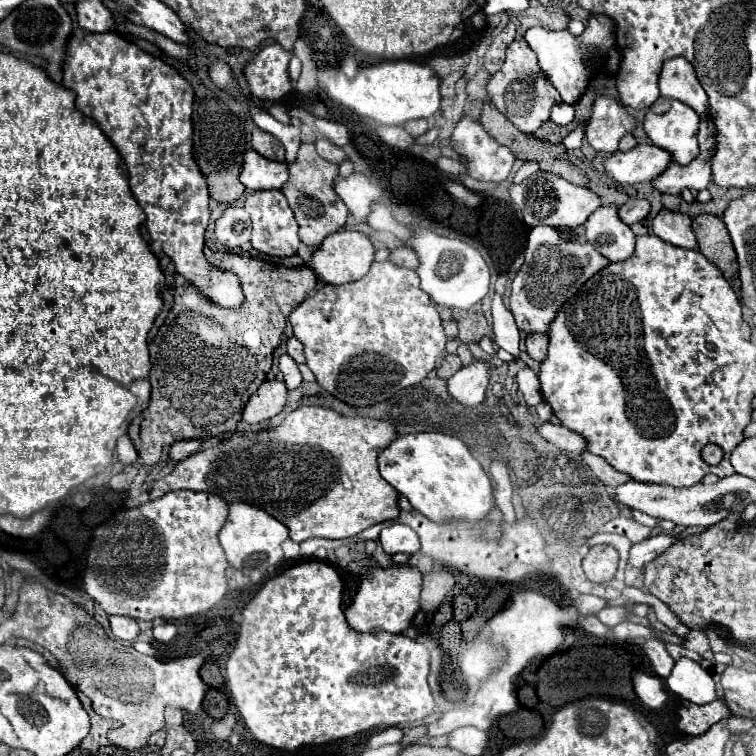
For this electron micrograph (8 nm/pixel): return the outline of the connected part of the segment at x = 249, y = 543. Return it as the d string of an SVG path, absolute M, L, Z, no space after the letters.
M234 502L234 504L230 504L228 520L222 526L222 530L218 532L218 538L226 552L230 566L234 566L236 570L240 570L244 574L250 574L250 570L258 568L264 576L272 576L284 558L282 542L288 538L288 528L256 506L250 506L244 502Z

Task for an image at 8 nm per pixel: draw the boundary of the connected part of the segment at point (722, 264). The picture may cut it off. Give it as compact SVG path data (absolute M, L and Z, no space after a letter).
M700 214L692 220L692 230L698 240L698 250L722 270L728 284L740 292L740 280L738 280L738 264L736 264L736 252L732 248L732 240L728 236L728 230L722 222L722 218L712 214Z

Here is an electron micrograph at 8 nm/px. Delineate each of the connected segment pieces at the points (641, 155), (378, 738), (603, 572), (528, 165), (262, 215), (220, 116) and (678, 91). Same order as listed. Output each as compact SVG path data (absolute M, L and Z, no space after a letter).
M638 144L628 152L614 152L604 158L606 174L620 184L650 182L670 164L670 154L654 144Z
M386 728L378 734L374 734L370 740L368 740L368 746L370 748L378 748L378 746L384 746L384 744L396 744L402 740L402 730L400 728Z
M592 546L588 556L582 560L582 570L590 582L606 584L616 576L618 552L612 546Z
M526 162L524 165L517 171L515 176L515 183L519 184L525 179L529 178L532 174L539 170L539 165L535 162Z
M262 190L262 192L248 194L244 208L252 220L252 246L258 252L264 252L268 256L278 256L278 258L296 254L298 244L300 244L298 224L296 224L294 212L290 210L290 206L280 190Z
M180 64L180 70L186 74L190 84L194 86L194 112L192 112L194 160L206 178L210 198L220 204L234 204L246 192L246 188L238 180L238 176L240 176L244 152L250 148L248 134L254 128L250 110L240 100L228 96L228 92L218 88L212 82L212 78L208 76L208 72L192 74L192 72L188 72L188 68L184 68L184 64Z
M684 56L664 62L660 74L660 96L680 100L700 114L706 114L708 110L706 92L698 82L692 64L688 64Z

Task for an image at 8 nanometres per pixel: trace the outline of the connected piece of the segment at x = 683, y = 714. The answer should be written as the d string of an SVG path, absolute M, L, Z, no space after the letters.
M714 700L710 704L698 706L692 702L682 702L680 710L678 710L678 728L686 734L692 736L702 736L704 732L708 732L708 728L720 720L724 720L728 716L728 708L724 702Z

